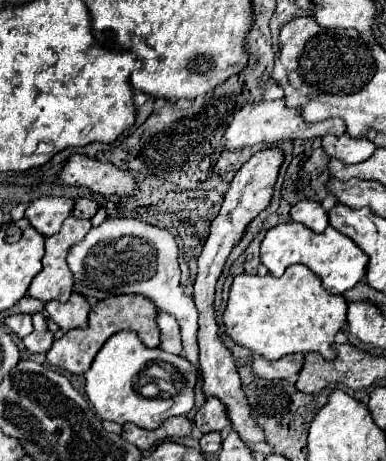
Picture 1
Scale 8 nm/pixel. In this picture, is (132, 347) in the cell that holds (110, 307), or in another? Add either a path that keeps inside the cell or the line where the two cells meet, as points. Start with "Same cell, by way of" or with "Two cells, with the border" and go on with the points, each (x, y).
Two cells, with the border (85, 375), (85, 372), (91, 367), (97, 352), (117, 332), (132, 330), (137, 333), (139, 340), (145, 346), (151, 348), (159, 347)

